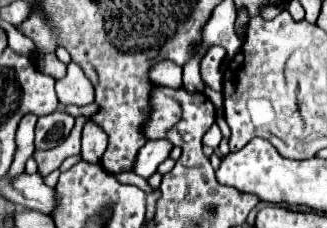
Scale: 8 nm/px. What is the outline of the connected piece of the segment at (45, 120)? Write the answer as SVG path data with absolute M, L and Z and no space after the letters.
M55 110L37 120L35 128L35 148L47 150L61 144L73 130L75 116L69 116L63 110Z

